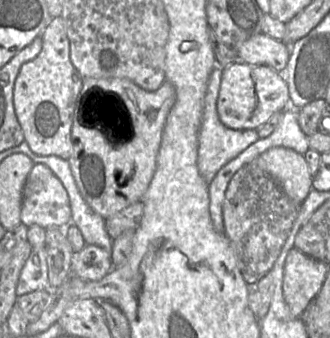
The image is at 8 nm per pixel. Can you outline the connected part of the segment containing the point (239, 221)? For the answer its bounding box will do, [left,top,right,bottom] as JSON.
[223,159,300,284]

